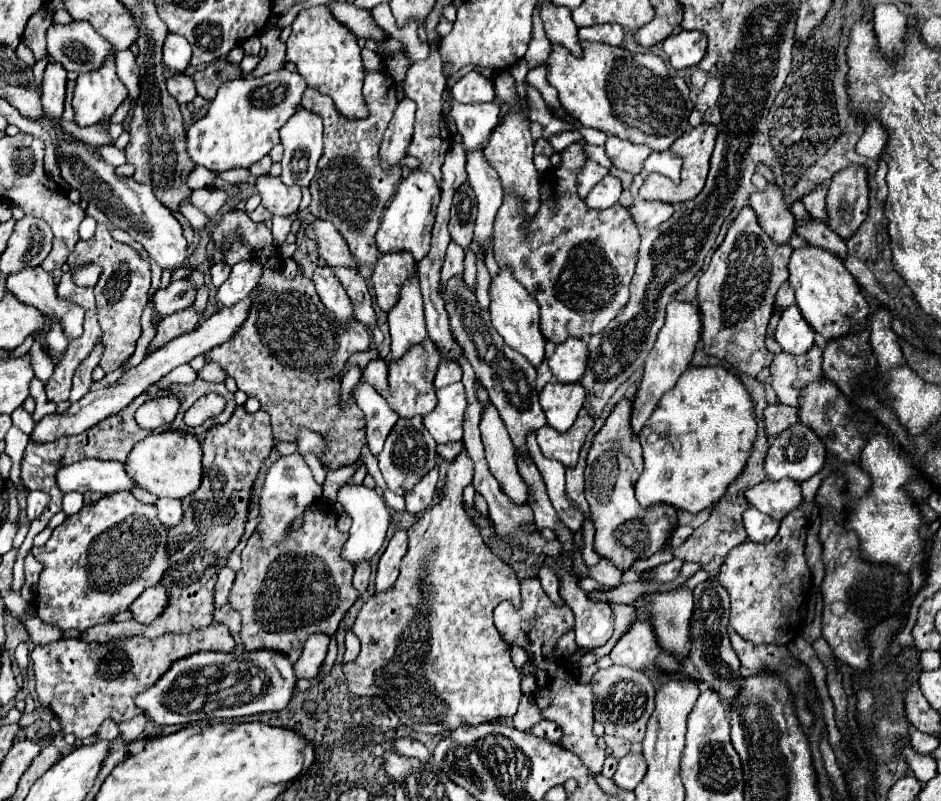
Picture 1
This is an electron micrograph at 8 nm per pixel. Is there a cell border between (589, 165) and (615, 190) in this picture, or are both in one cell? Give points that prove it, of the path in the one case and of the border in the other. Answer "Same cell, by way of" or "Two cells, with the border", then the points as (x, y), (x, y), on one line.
Two cells, with the border (583, 199), (586, 199), (590, 190), (598, 182), (601, 182), (604, 176), (609, 174)

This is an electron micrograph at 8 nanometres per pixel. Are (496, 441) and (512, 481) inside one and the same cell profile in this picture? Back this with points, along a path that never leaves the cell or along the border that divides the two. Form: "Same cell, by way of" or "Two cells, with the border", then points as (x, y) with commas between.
Same cell, by way of (499, 461)

